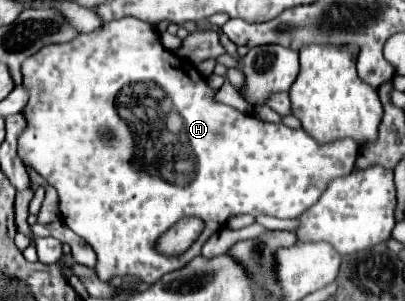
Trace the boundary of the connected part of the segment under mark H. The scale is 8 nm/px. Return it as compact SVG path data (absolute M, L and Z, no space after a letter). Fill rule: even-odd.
M131 16L107 22L107 24L103 24L101 30L97 30L93 34L77 36L75 40L71 40L67 44L43 46L43 50L39 50L37 54L33 54L31 58L27 58L23 62L23 84L29 88L29 102L23 110L27 128L19 136L19 156L23 162L31 164L59 192L61 218L77 236L81 236L95 250L95 254L97 254L95 272L103 282L109 282L111 278L117 278L117 276L135 276L145 284L157 282L157 278L161 278L163 274L177 270L179 266L185 266L191 258L201 254L203 242L211 234L215 234L219 228L223 228L225 222L235 214L251 214L251 216L269 214L269 216L277 216L277 218L297 218L303 210L307 210L309 206L313 206L319 200L319 196L327 188L329 180L333 180L337 176L345 176L353 170L357 150L359 150L357 142L351 138L319 144L319 142L315 142L315 138L309 138L309 134L305 130L293 130L285 124L269 124L269 122L259 120L257 116L247 116L231 106L217 104L213 100L215 90L205 82L205 78L197 72L197 68L193 64L183 62L173 52L167 52L161 44L159 34L153 30L151 24L131 18ZM119 92L125 94L125 100L121 100L121 112L117 108ZM185 216L195 216L195 218L203 220L205 228L203 228L201 236L193 242L193 246L189 250L185 250L179 256L167 256L167 254L159 252L157 240L163 236L163 232L167 232L171 226L175 226Z

